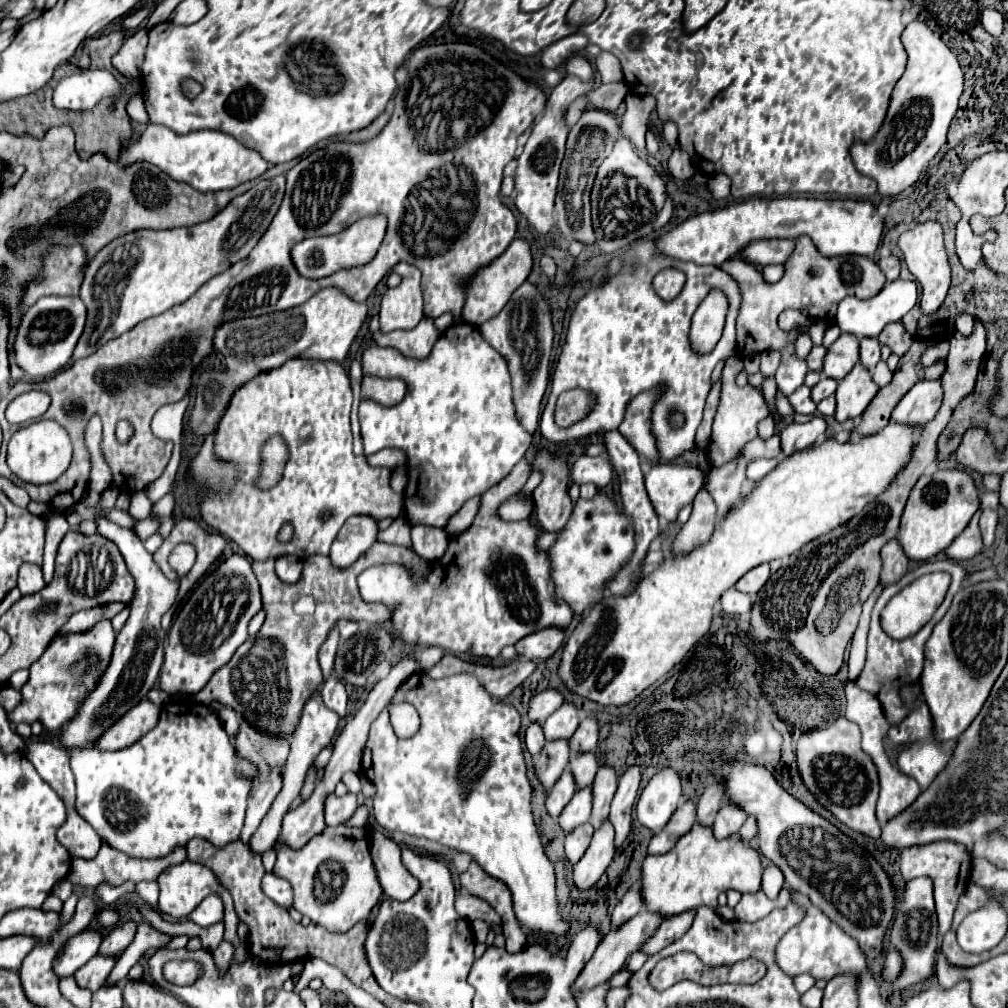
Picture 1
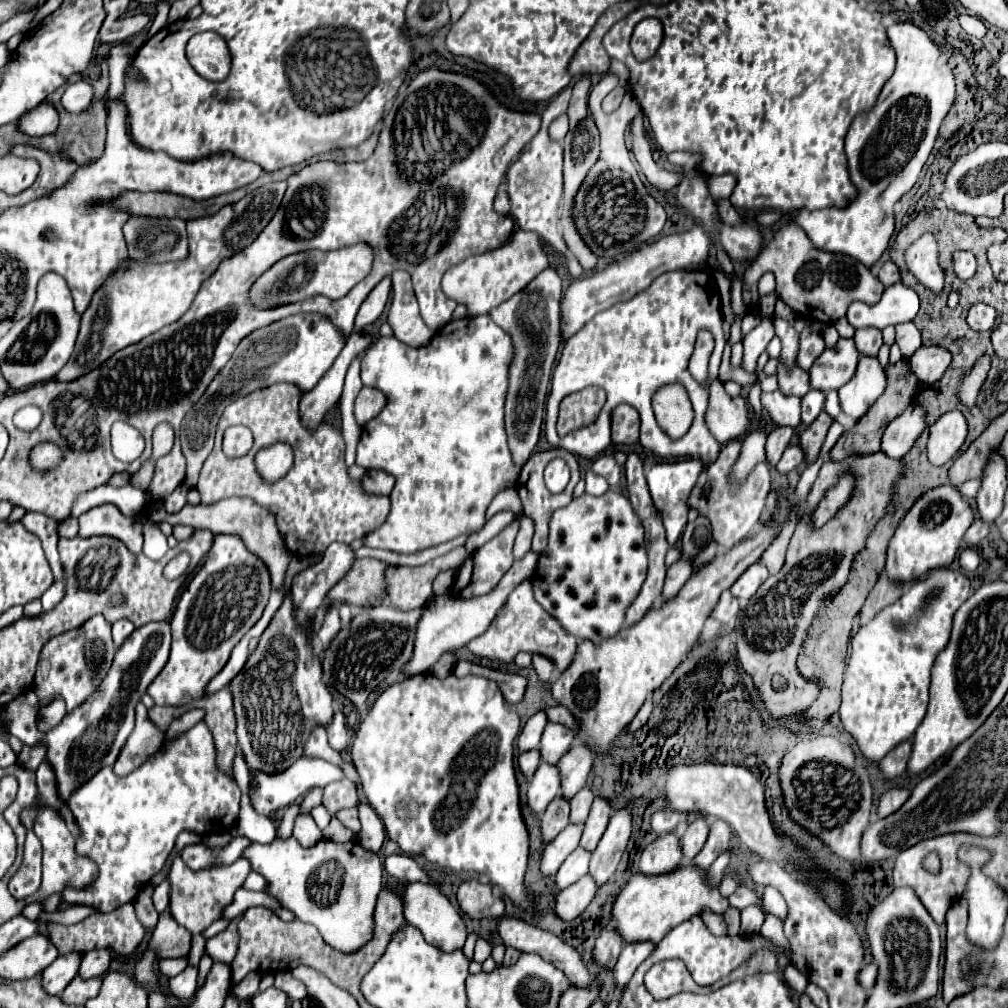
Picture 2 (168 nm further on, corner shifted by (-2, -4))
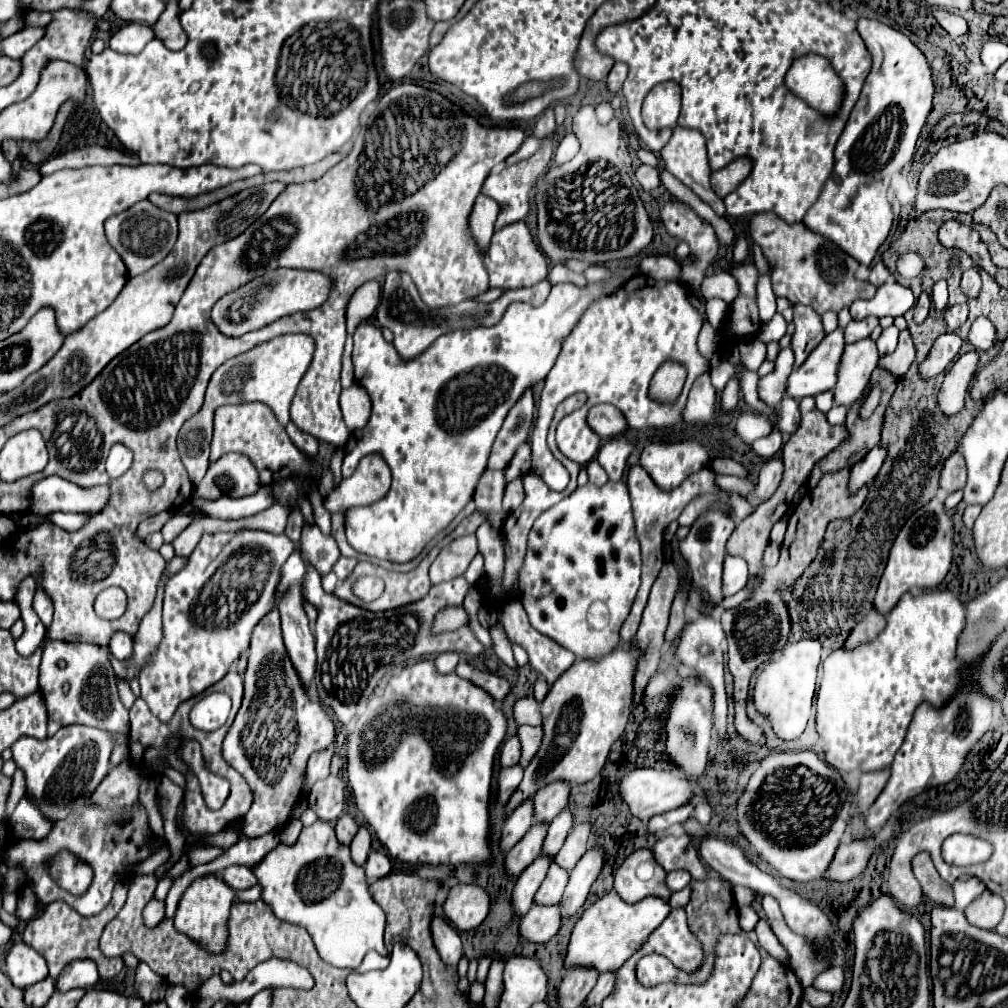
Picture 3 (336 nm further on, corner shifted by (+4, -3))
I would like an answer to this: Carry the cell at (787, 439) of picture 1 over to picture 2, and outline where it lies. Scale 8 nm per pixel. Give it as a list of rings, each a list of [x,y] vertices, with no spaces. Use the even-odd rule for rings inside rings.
[[[791,444],[791,446],[785,448],[783,458],[781,458],[779,464],[777,464],[777,472],[787,474],[787,472],[791,472],[793,468],[797,468],[801,462],[803,462],[803,450],[799,448],[799,444]]]

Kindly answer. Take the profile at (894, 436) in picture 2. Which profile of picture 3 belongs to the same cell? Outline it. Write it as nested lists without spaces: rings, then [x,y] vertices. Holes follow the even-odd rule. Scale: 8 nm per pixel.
[[[877,445],[859,463],[855,463],[851,467],[851,491],[857,491],[865,483],[873,481],[881,469],[885,457],[887,457],[887,445]]]

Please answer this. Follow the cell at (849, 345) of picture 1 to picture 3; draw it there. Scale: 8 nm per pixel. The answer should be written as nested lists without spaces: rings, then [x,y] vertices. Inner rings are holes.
[[[835,329],[823,339],[823,345],[817,345],[817,349],[807,357],[807,361],[789,375],[787,395],[803,399],[807,395],[813,397],[823,391],[831,391],[837,383],[843,349],[843,331]]]

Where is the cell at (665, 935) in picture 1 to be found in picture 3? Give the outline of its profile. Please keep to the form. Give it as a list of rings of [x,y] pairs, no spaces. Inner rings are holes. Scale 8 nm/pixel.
[[[605,971],[605,973],[599,975],[597,985],[595,985],[593,991],[587,995],[587,1003],[589,1003],[589,1005],[601,1003],[601,1001],[611,993],[611,989],[613,989],[613,985],[615,985],[615,975],[617,975],[617,971]]]

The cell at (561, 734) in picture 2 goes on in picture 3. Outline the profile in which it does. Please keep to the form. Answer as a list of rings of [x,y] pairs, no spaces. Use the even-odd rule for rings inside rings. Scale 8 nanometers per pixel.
[[[521,725],[517,729],[519,739],[523,741],[523,755],[521,755],[521,765],[527,765],[539,751],[541,741],[543,741],[543,729],[541,727],[531,727],[531,725]]]

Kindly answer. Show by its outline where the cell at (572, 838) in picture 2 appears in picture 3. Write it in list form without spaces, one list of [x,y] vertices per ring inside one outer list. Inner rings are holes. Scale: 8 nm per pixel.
[[[541,855],[519,875],[515,889],[513,889],[513,895],[511,895],[517,915],[525,915],[527,909],[531,909],[533,897],[535,897],[537,889],[541,887],[551,863],[553,863],[553,857]]]

